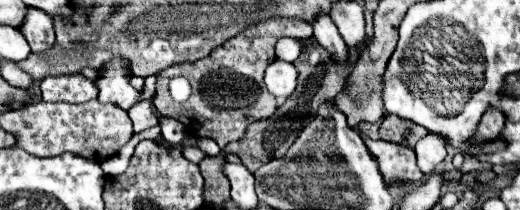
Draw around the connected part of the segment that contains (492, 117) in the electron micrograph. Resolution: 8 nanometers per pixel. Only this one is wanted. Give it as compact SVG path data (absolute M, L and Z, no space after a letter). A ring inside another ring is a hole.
M488 108L484 116L480 118L480 124L476 128L476 136L472 136L470 142L488 142L502 134L504 128L504 114L498 108Z

